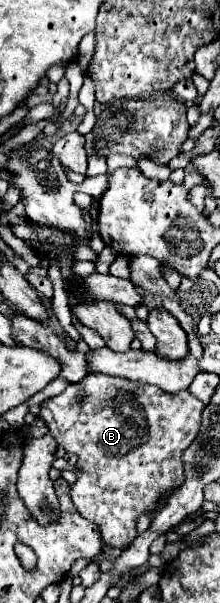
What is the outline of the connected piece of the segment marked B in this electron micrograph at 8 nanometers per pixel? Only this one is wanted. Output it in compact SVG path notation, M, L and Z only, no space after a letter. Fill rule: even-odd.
M97 373L87 375L81 383L71 383L65 393L41 403L39 417L47 423L49 433L57 439L57 445L61 445L67 453L75 453L79 457L75 469L77 480L71 486L73 505L85 519L97 525L105 545L125 549L127 541L133 541L137 537L137 517L155 507L165 491L181 487L181 483L185 481L183 451L199 433L203 407L203 401L199 401L187 389L179 391L177 395L169 395L159 387L147 383ZM69 403L73 403L73 417L69 409L69 419L65 423L59 423L59 419L55 419L55 409L67 407Z

